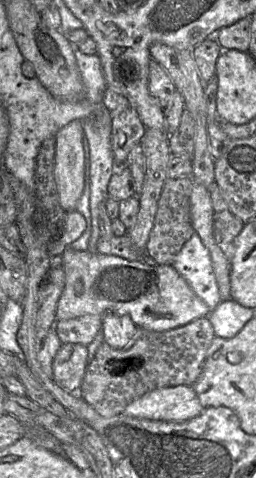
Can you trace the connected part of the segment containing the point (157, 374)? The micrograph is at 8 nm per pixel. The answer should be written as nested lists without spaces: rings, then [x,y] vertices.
[[[207,317],[193,320],[166,331],[138,328],[133,341],[124,349],[115,349],[105,341],[88,363],[78,395],[98,414],[110,418],[144,394],[178,385],[193,386],[198,380],[207,351],[215,334]]]

